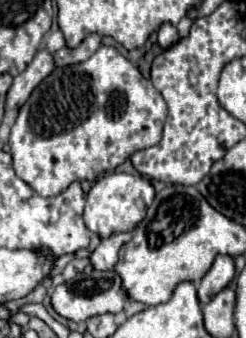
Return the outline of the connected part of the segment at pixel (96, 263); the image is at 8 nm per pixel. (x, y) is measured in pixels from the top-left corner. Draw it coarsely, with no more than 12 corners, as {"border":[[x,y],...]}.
{"border":[[116,232],[104,238],[90,256],[94,270],[112,270],[120,246],[132,238]]}

